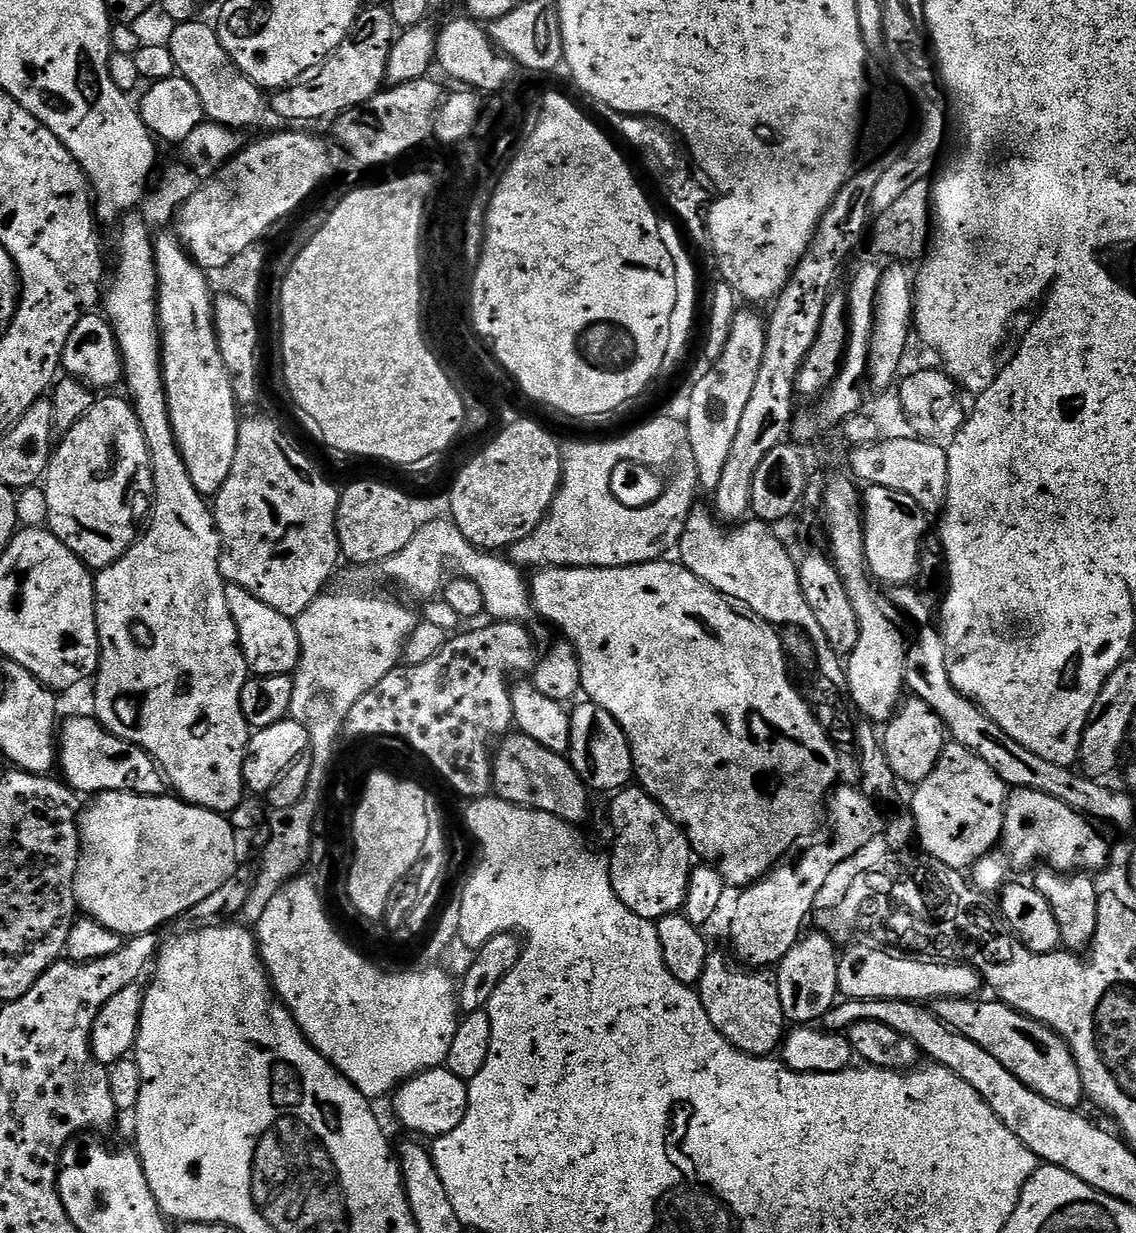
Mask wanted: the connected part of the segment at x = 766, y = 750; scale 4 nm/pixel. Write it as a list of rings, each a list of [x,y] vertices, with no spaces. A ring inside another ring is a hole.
[[[661,558],[652,560],[648,564],[635,564],[634,566],[622,566],[621,568],[542,568],[533,571],[530,576],[530,591],[532,593],[532,606],[535,613],[544,620],[549,620],[552,624],[557,624],[564,631],[564,636],[568,640],[572,640],[571,647],[574,649],[574,655],[578,666],[580,667],[580,686],[585,696],[591,703],[602,706],[602,710],[609,712],[614,718],[614,722],[618,722],[618,726],[622,726],[622,730],[626,734],[626,738],[630,742],[630,750],[632,751],[632,767],[634,769],[635,779],[638,781],[639,787],[645,792],[650,793],[656,801],[666,810],[666,814],[670,814],[670,818],[674,823],[680,825],[680,829],[688,836],[688,840],[692,844],[693,853],[701,861],[716,862],[720,875],[724,880],[732,886],[747,886],[755,884],[760,877],[765,876],[767,872],[771,872],[774,865],[781,859],[780,847],[784,844],[784,832],[800,832],[804,828],[804,796],[820,796],[831,793],[834,785],[837,783],[836,775],[840,772],[840,756],[837,745],[833,744],[829,733],[816,720],[816,712],[806,701],[800,697],[798,689],[792,685],[792,680],[788,677],[788,664],[784,661],[784,644],[780,641],[777,625],[770,624],[760,616],[753,616],[747,610],[741,610],[733,601],[724,596],[718,590],[714,590],[706,582],[702,582],[702,578],[695,576],[689,568],[684,567],[679,562],[673,562],[671,559]]]

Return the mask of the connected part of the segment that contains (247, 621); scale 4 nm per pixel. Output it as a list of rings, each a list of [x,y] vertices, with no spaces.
[[[225,583],[224,589],[226,606],[230,606],[249,673],[252,676],[286,676],[295,673],[300,665],[300,639],[295,619],[278,614],[274,606],[266,606],[262,598],[254,598],[254,594],[250,594],[250,590],[242,590],[242,586]]]

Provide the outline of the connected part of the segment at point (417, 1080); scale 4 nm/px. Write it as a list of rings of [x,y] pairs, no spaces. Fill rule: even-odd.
[[[447,1066],[431,1068],[405,1080],[396,1089],[390,1103],[402,1127],[409,1128],[420,1136],[428,1136],[427,1138],[445,1136],[458,1126],[458,1122],[462,1122],[462,1118],[466,1118],[468,1086],[466,1081],[458,1078]]]

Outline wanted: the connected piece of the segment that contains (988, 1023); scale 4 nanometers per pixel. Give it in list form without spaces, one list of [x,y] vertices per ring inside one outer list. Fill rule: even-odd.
[[[943,996],[941,1000],[931,1001],[930,1007],[932,1013],[950,1030],[962,1034],[962,1038],[970,1038],[970,1042],[978,1042],[978,1046],[982,1046],[982,1050],[986,1050],[986,1054],[998,1058],[998,1062],[1002,1062],[1002,1066],[1006,1066],[1006,1070],[1010,1070],[1010,1074],[1014,1074],[1014,1078],[1018,1078],[1018,1082],[1022,1082],[1027,1088],[1042,1094],[1042,1098],[1046,1098],[1058,1106],[1079,1109],[1080,1103],[1085,1103],[1086,1100],[1084,1083],[1082,1082],[1082,1074],[1072,1057],[1072,1051],[1068,1049],[1067,1042],[1054,1030],[1050,1030],[1042,1022],[1035,1020],[1027,1011],[1014,1010],[1010,1005],[1002,1004],[996,998],[991,998],[992,1000],[980,999]]]

